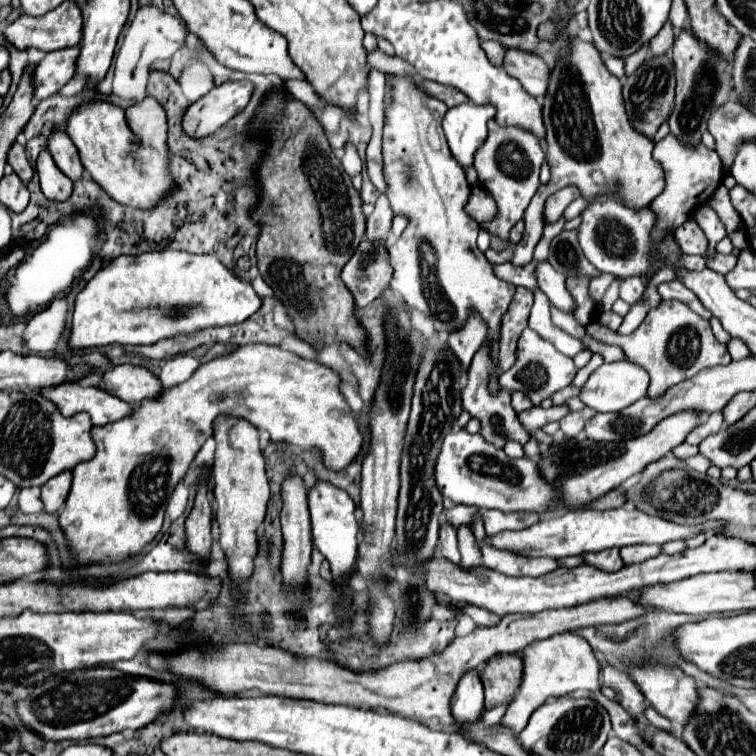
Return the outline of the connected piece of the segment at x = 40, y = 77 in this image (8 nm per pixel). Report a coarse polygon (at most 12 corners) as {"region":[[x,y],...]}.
{"region":[[80,44],[34,68],[34,100],[56,94],[76,70]]}

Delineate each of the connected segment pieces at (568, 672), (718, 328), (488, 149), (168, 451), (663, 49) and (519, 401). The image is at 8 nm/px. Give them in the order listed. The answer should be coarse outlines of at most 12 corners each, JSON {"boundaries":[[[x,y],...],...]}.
{"boundaries":[[[574,632],[524,648],[520,692],[502,724],[518,734],[548,698],[600,690],[600,666]],[[713,316],[710,326],[715,338],[727,345],[731,336],[721,322]],[[488,122],[476,152],[480,184],[498,204],[482,224],[494,250],[512,248],[522,220],[540,186],[538,136]],[[240,346],[92,428],[60,526],[82,564],[162,528],[220,414],[340,472],[340,376]],[[666,22],[650,42],[652,56],[662,56],[676,40],[674,28]],[[520,391],[512,393],[512,408],[522,412],[532,402]]]}

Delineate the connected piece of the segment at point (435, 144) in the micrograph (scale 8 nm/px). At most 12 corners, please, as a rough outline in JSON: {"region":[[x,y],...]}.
{"region":[[394,76],[386,196],[410,224],[390,286],[454,332],[476,310],[498,342],[516,288],[464,210],[448,106]]}

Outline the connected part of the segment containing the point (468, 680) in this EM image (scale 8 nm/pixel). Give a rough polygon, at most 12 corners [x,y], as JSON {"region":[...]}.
{"region":[[478,670],[462,674],[452,696],[452,716],[476,722],[484,710]]}

